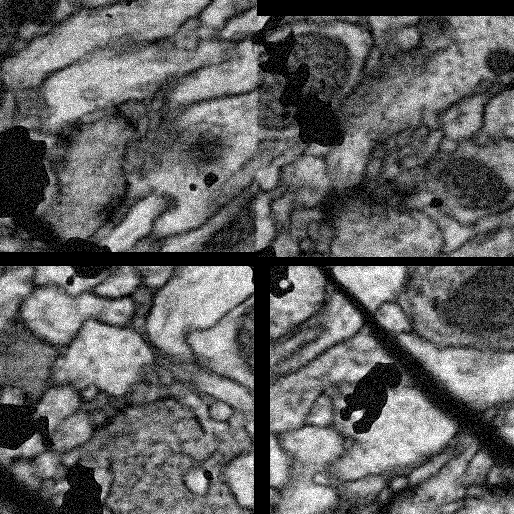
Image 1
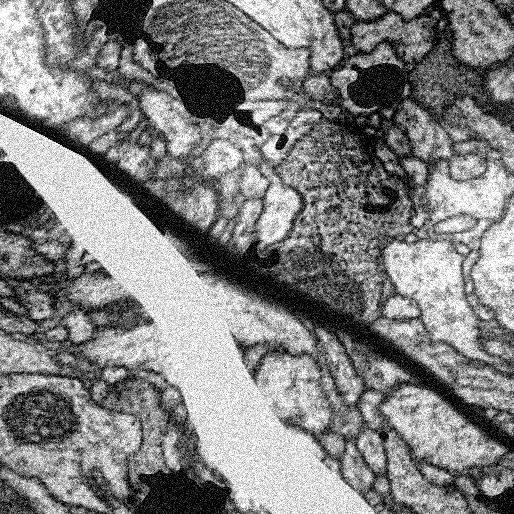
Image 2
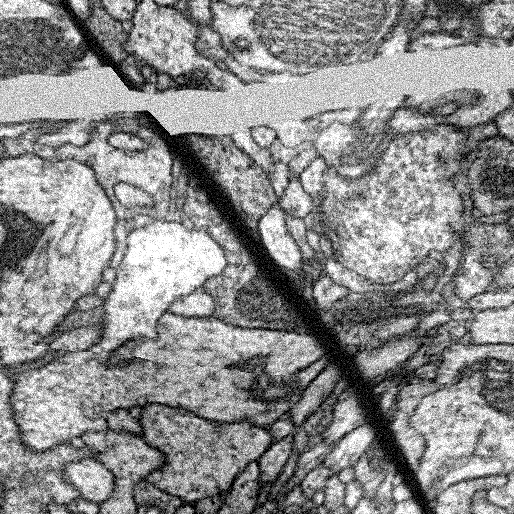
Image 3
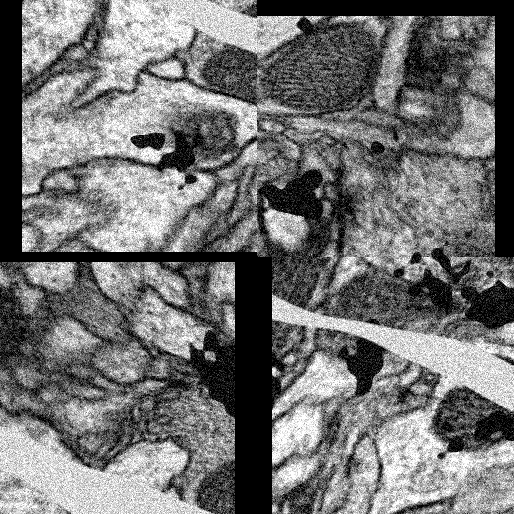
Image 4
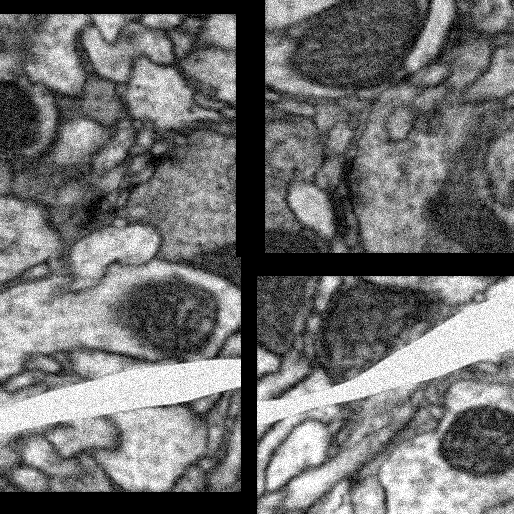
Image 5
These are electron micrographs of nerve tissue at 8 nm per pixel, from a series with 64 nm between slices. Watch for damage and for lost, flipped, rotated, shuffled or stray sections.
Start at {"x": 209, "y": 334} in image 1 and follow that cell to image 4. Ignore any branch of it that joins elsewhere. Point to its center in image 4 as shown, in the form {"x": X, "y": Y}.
{"x": 323, "y": 72}

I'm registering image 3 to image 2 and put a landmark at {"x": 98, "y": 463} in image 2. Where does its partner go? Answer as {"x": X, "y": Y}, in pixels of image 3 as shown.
{"x": 466, "y": 430}

